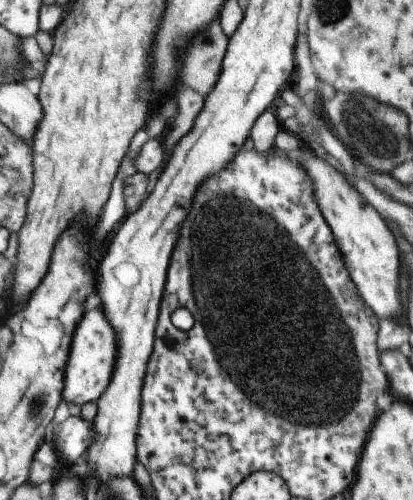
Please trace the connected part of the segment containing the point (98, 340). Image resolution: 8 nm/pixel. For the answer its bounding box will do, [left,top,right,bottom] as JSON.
[62,308,118,407]

